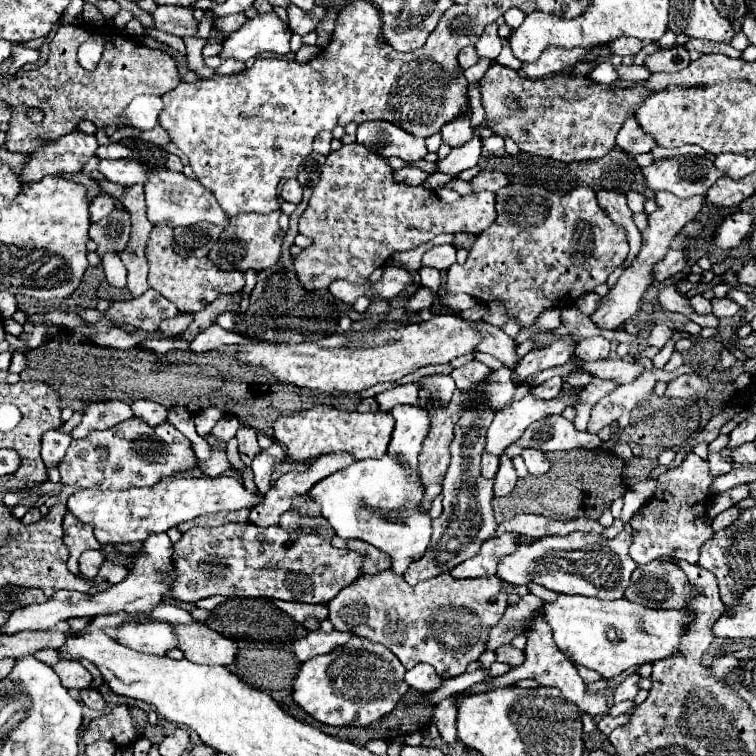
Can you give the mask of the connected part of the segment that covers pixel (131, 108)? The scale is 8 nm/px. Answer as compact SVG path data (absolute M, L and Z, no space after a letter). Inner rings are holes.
M138 95L128 106L122 128L136 128L136 130L152 130L158 124L158 116L164 104L160 96Z

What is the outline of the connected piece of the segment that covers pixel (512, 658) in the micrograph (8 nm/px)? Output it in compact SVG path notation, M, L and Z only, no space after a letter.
M510 644L508 646L502 646L496 650L498 652L498 662L504 662L504 664L510 664L512 668L520 666L524 662L524 652L518 650L518 648L512 648Z

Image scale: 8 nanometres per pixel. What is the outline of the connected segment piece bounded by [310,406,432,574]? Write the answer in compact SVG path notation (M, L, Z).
M394 406L390 410L390 414L396 420L394 432L392 432L392 440L388 446L388 452L378 459L358 460L350 464L344 470L334 472L332 476L320 480L312 490L310 496L312 500L322 508L322 516L330 522L330 526L334 528L336 536L340 538L356 538L356 540L364 540L368 544L372 544L374 548L388 552L392 558L391 569L398 574L404 574L406 568L410 566L412 558L424 556L428 544L430 544L430 536L432 536L432 520L428 514L418 510L418 504L422 500L422 484L418 480L418 452L422 448L422 442L428 434L430 428L430 416L428 410L418 408L418 406Z

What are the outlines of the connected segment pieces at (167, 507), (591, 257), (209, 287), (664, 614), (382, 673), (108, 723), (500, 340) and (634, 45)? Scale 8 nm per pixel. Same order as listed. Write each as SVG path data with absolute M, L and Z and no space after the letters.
M236 476L218 478L166 478L160 484L128 490L76 490L68 498L68 510L82 522L94 526L94 536L100 544L126 544L144 542L154 532L194 520L202 514L240 510L260 504L264 496L252 494Z
M508 184L496 192L496 214L498 218L494 224L476 236L466 262L454 264L448 270L446 290L448 294L464 292L480 304L498 300L506 306L508 316L518 320L522 328L530 328L546 308L574 306L582 294L588 294L598 284L606 282L610 272L628 256L626 230L608 218L596 202L596 192L584 186L568 194L554 194L544 186Z
M168 224L154 226L146 244L146 260L150 266L148 282L150 286L160 292L164 298L174 302L182 312L200 312L204 306L214 302L222 294L232 294L244 288L244 274L242 272L222 272L210 258L196 258L196 256L178 256L172 248L174 228Z
M560 594L554 604L546 604L540 610L540 614L550 624L552 636L556 638L558 648L564 650L564 654L570 660L600 672L604 678L618 678L622 672L626 672L626 670L630 670L638 664L646 664L646 662L652 664L656 660L662 660L662 658L676 654L678 648L680 648L680 636L688 628L690 620L694 618L694 610L690 610L690 608L684 608L684 610L652 610L652 608L642 606L642 604L634 604L626 598L606 602L606 600L598 600L598 598L566 596L566 594Z
M356 636L354 640L348 640L342 648L336 648L330 654L322 654L322 656L316 656L314 660L304 662L298 670L298 676L292 686L292 700L320 724L362 726L364 728L364 726L370 726L372 722L380 720L382 716L388 716L396 708L396 704L404 698L404 694L410 688L404 682L404 674L406 674L406 668L386 646Z
M116 706L110 714L90 722L88 730L84 732L84 742L92 744L98 740L108 740L118 746L130 746L138 740L136 726L126 706Z
M464 318L472 328L478 328L478 332L482 332L482 340L478 342L478 352L488 352L492 356L496 356L500 362L504 362L504 366L508 368L516 368L516 344L512 338L508 338L498 326L490 326L482 320L472 322L468 318Z
M620 38L612 44L608 44L610 52L618 54L618 56L636 56L642 50L642 46L644 44L640 40L634 40L634 38Z

